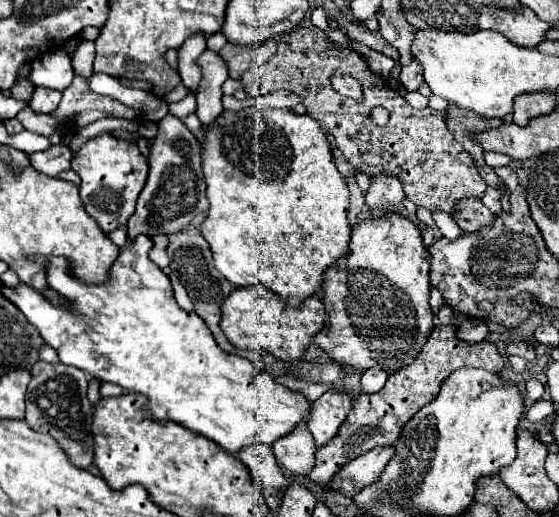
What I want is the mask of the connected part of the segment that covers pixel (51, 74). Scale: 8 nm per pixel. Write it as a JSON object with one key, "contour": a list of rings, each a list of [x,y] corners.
{"contour":[[[47,51],[47,53],[39,55],[31,63],[31,71],[29,71],[27,79],[35,87],[41,85],[41,87],[57,89],[57,91],[67,89],[73,81],[73,65],[71,65],[69,53]]]}

